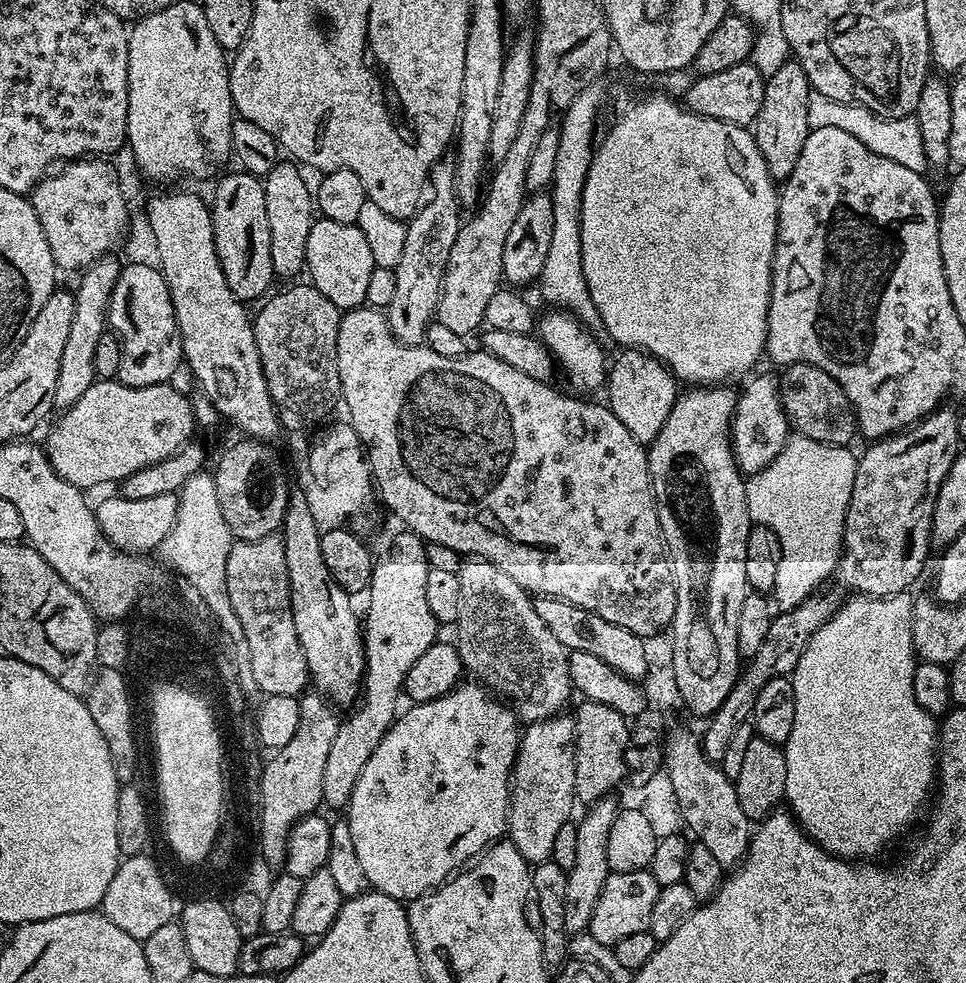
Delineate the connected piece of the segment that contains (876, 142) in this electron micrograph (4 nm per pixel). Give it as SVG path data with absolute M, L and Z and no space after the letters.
M817 92L812 93L808 109L810 110L809 129L834 126L834 130L846 130L846 134L858 138L858 142L862 142L866 150L874 150L874 154L882 154L882 158L890 158L890 162L899 162L900 165L907 166L915 172L924 172L929 167L930 161L924 153L922 134L918 130L915 115L882 118L875 116L866 106L834 102L834 98L826 98Z

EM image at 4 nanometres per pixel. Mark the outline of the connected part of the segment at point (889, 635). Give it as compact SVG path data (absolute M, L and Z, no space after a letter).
M900 592L897 596L856 594L848 598L852 600L845 599L836 613L810 638L808 648L802 658L798 658L798 666L790 677L794 686L794 730L790 730L790 738L782 746L786 758L784 800L792 803L790 811L795 816L796 823L808 833L808 837L833 856L876 858L903 828L908 828L915 822L920 807L929 803L938 780L938 720L937 717L926 714L926 710L922 710L922 706L914 702L914 670L918 660L914 650L912 619L916 605L913 597L910 597L908 592Z

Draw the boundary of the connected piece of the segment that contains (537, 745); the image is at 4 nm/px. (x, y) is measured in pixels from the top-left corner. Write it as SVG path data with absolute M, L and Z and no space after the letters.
M557 714L545 720L534 720L523 729L520 748L516 751L516 764L512 768L506 836L514 842L514 846L518 846L518 854L522 854L529 865L535 866L544 860L551 860L554 837L564 824L573 819L572 807L578 804L574 786L575 753L576 722L571 715Z

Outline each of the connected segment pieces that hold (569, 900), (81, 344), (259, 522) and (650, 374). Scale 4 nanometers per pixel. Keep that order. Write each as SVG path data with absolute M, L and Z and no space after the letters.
M615 799L597 800L576 824L578 843L574 850L574 866L567 869L566 882L566 930L569 934L587 929L590 914L594 914L594 906L598 903L598 894L602 894L602 886L606 886L606 878L609 874L606 842L610 842L610 826L614 826L617 811L618 804Z
M112 254L106 255L95 260L89 268L83 269L79 277L80 285L74 288L74 322L70 322L70 338L66 338L66 346L62 350L62 366L58 366L58 386L54 390L54 405L57 409L71 408L98 379L94 366L94 350L98 350L98 338L102 338L108 328L110 294L122 267L121 261L116 261L114 257Z
M240 438L233 448L221 454L214 469L218 503L236 540L266 538L284 527L290 487L284 473L284 460L272 447L262 440Z
M629 348L621 353L616 360L616 365L613 368L611 365L606 372L606 389L608 388L606 403L618 420L630 430L630 434L634 434L634 438L638 438L640 444L648 446L654 438L658 438L662 426L666 426L666 418L670 418L670 410L678 395L678 381L659 358L651 356L648 352L641 352L638 348Z

